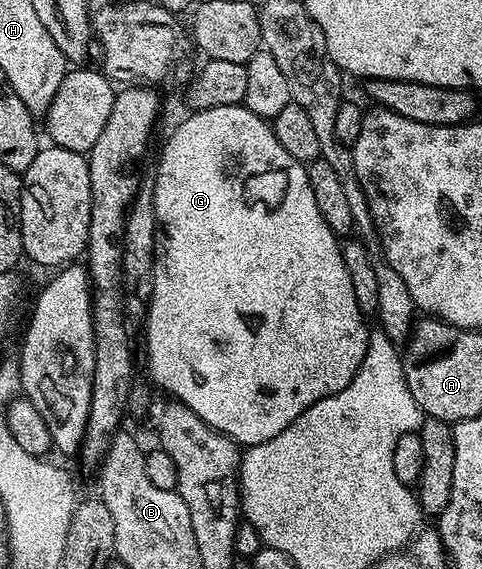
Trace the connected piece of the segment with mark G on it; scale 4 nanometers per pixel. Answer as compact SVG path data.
M243 104L217 106L187 114L163 144L153 187L157 251L151 301L147 304L147 315L142 325L143 340L147 343L150 383L156 389L164 388L171 395L168 397L187 406L214 432L228 436L240 446L269 442L269 438L277 438L277 434L281 434L281 430L285 430L285 426L289 426L289 422L296 420L302 412L309 410L309 406L345 390L345 386L353 382L353 374L357 374L367 353L369 327L363 321L366 320L365 313L357 306L357 298L353 295L340 237L329 230L329 222L325 222L325 218L321 218L321 210L317 210L305 164L281 146L274 136L272 125L264 117L253 114Z

